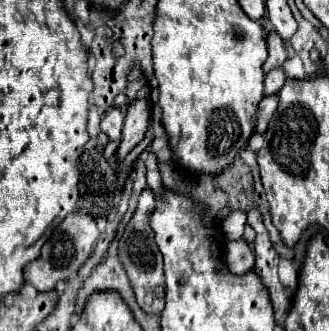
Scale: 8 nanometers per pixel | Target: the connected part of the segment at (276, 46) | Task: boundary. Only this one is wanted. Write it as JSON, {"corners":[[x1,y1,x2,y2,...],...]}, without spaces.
{"corners":[[270,33,268,35,268,59,264,63,264,73,272,71,274,67,282,67,286,57,288,57,288,51,286,51,284,41,280,39,278,33]]}

